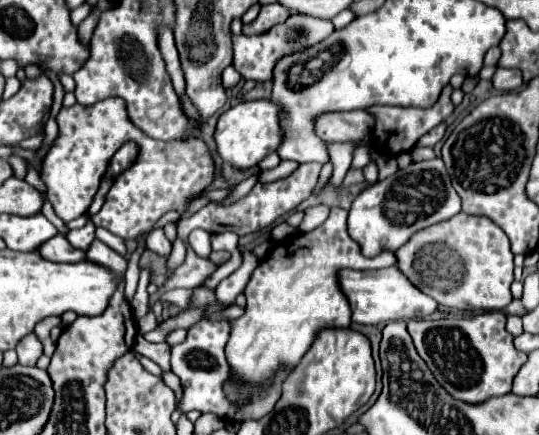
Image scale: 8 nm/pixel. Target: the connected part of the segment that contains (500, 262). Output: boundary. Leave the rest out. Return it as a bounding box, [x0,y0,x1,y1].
[397,213,513,311]

